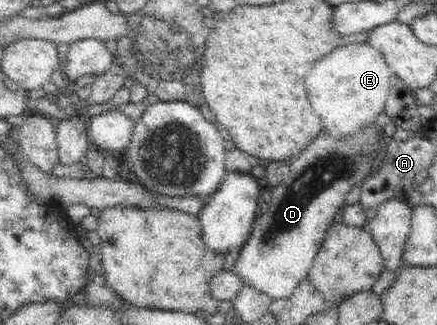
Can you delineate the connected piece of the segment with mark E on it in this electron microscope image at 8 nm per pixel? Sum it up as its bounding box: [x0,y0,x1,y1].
[305,42,392,138]

